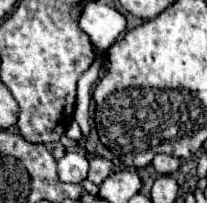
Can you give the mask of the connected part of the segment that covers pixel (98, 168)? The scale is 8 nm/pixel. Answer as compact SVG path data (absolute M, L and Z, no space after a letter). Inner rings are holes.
M94 156L90 160L90 170L88 170L88 180L94 184L100 184L106 176L112 174L112 162L108 162L106 158Z

